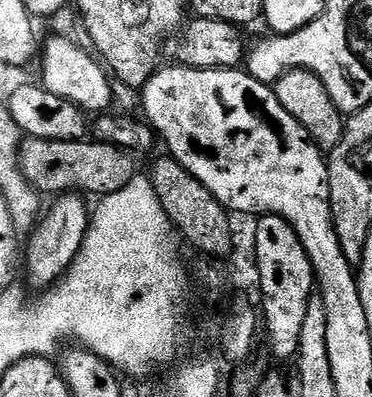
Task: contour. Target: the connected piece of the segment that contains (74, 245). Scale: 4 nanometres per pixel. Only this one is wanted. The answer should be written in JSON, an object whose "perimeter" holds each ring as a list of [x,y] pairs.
{"perimeter":[[[80,192],[62,193],[54,198],[55,203],[50,207],[47,215],[38,220],[30,232],[30,239],[25,243],[23,264],[27,269],[26,284],[34,292],[46,292],[67,273],[80,247],[84,243],[90,225],[91,209],[87,200]]]}

